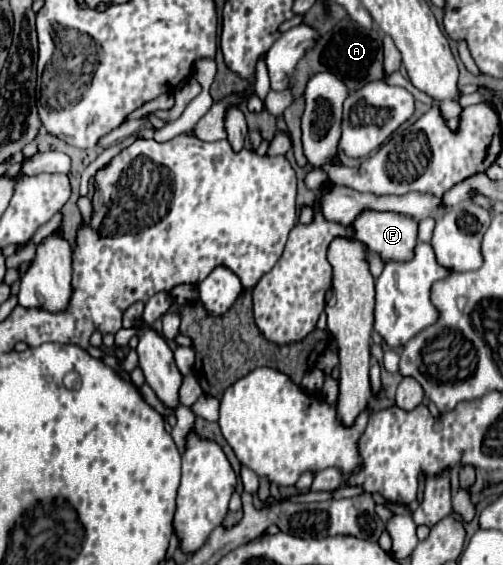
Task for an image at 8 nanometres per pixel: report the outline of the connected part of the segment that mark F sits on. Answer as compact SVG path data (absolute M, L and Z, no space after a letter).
M362 210L354 220L354 232L360 242L368 246L368 250L382 256L386 262L388 258L412 258L412 246L416 246L418 226L410 216L396 214L396 212L376 212L376 210Z

